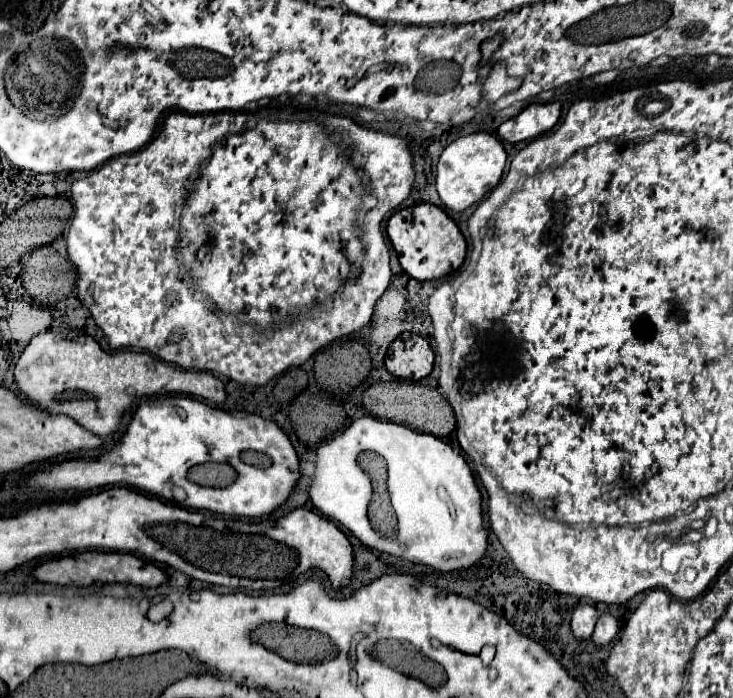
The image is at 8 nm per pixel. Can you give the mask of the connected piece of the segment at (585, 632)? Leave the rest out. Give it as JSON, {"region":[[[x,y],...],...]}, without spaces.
{"region":[[[578,604],[572,614],[572,634],[576,638],[590,638],[598,620],[598,610],[592,604]]]}

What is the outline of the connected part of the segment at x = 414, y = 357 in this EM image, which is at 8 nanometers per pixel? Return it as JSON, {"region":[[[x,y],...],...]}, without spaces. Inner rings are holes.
{"region":[[[418,334],[398,336],[386,352],[386,368],[392,376],[404,380],[422,380],[432,372],[434,352],[430,344]],[[406,340],[412,340],[412,348],[406,348]]]}

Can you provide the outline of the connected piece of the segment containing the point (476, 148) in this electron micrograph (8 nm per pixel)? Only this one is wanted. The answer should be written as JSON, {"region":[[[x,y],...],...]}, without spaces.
{"region":[[[486,132],[462,136],[454,140],[450,146],[446,146],[438,160],[438,172],[436,172],[436,190],[444,206],[448,210],[462,212],[468,206],[480,202],[500,182],[506,158],[508,156],[500,140]]]}

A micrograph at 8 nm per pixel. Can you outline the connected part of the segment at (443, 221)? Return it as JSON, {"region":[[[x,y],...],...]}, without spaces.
{"region":[[[420,202],[402,210],[396,210],[386,224],[388,238],[398,252],[400,266],[416,280],[434,280],[458,270],[466,256],[466,240],[456,222],[438,206]]]}

